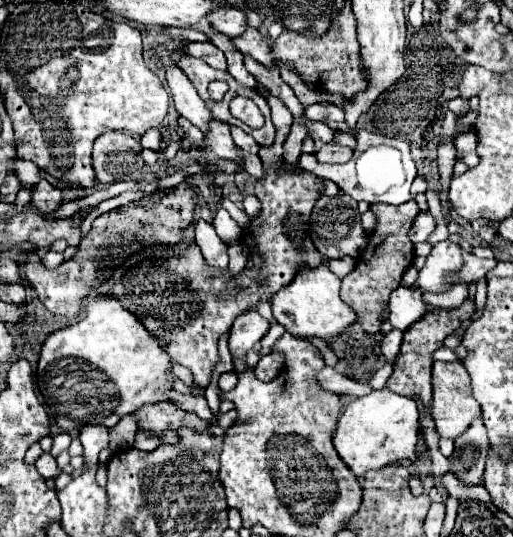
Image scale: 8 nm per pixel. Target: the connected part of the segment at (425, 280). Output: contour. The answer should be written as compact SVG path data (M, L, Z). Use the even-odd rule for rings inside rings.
M440 242L432 248L430 256L426 258L424 268L418 274L418 290L432 292L432 294L442 294L448 292L456 282L448 282L446 278L452 274L458 274L464 266L462 258L462 248L452 242Z

